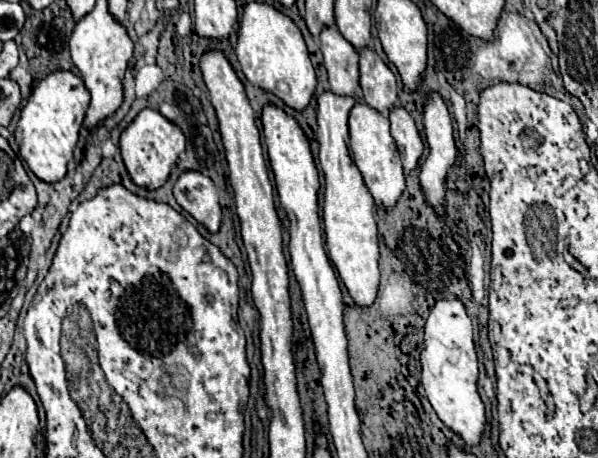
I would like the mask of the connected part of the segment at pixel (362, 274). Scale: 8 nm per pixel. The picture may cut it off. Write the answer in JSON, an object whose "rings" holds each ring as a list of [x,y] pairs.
{"rings":[[[324,92],[318,98],[318,144],[320,144],[320,168],[326,178],[322,220],[326,232],[326,250],[336,266],[348,294],[354,304],[368,308],[376,300],[378,292],[378,228],[376,228],[376,208],[374,200],[362,180],[360,170],[354,164],[348,134],[348,116],[354,108],[354,98],[342,98],[332,92]]]}

